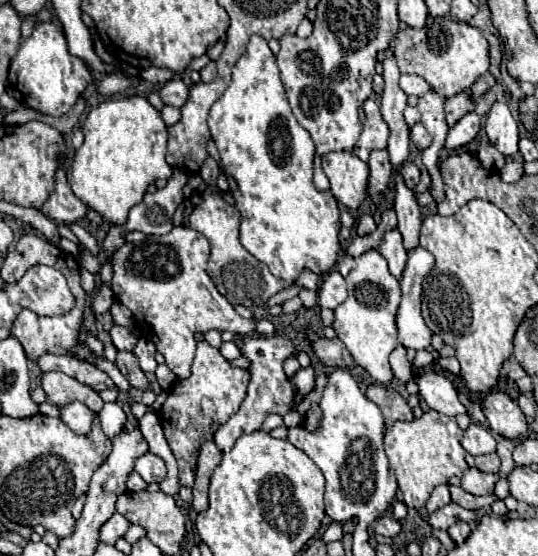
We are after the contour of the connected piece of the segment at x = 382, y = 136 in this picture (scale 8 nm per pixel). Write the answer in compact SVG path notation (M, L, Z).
M367 98L363 104L365 110L365 126L361 132L361 138L357 140L353 152L361 158L361 160L369 160L369 152L375 148L387 148L387 138L389 138L389 128L385 124L385 120L381 118L379 106L373 98Z

